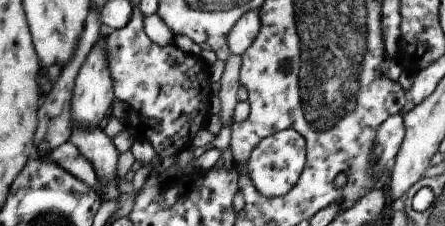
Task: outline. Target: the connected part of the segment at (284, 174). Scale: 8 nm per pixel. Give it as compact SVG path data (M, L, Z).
M294 129L279 130L265 136L251 152L247 160L248 173L257 179L258 188L267 198L288 194L300 180L306 164L306 141Z

